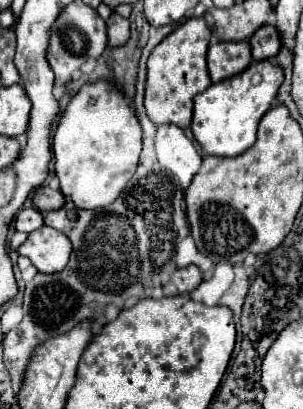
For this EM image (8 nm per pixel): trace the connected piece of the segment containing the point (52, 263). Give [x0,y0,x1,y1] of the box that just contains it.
[18,226,72,274]

